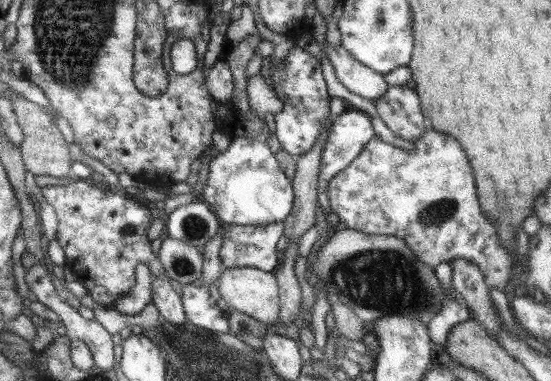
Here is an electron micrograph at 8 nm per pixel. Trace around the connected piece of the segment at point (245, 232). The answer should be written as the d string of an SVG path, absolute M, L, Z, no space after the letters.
M284 221L257 226L221 225L224 268L255 267L271 272L279 264L277 243L284 235Z

